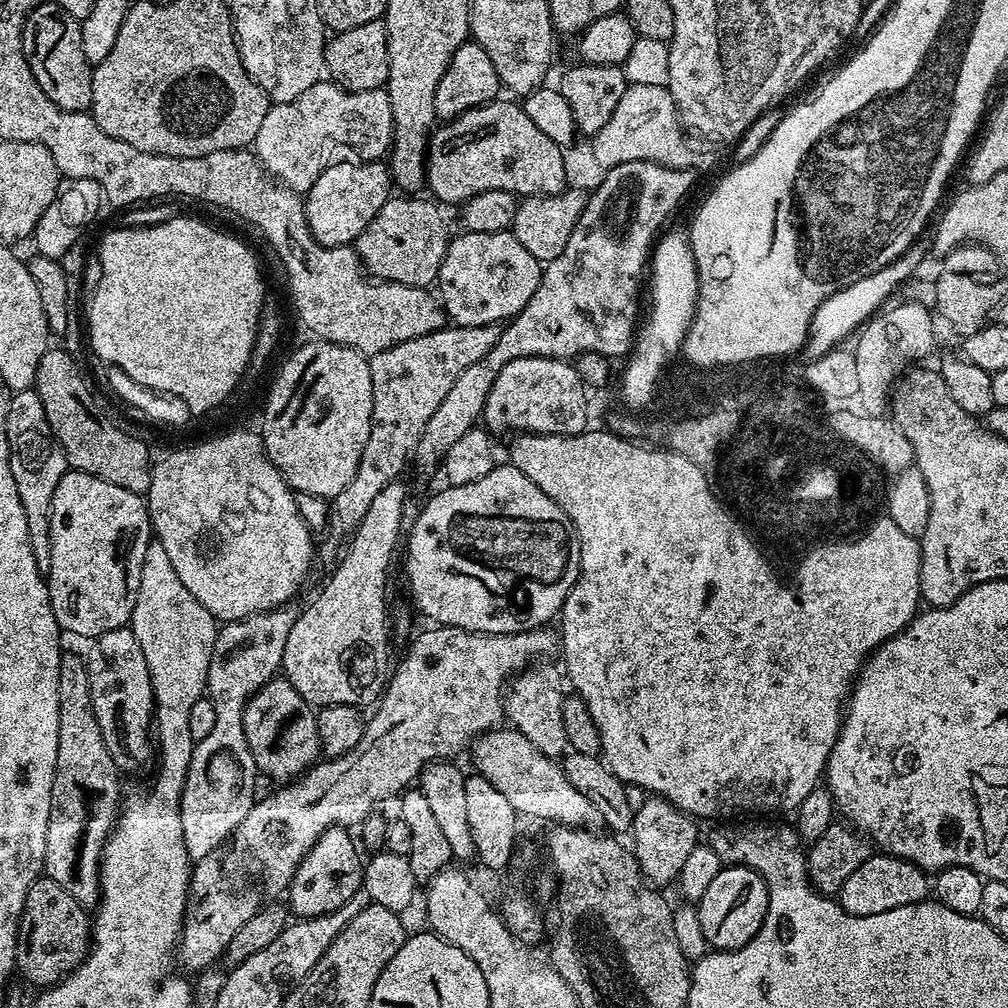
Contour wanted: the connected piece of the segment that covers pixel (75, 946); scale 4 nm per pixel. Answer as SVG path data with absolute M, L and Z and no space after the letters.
M45 876L36 879L27 891L19 920L15 952L17 975L37 988L51 987L83 963L92 941L92 920L86 912L85 905L78 903L53 879Z

